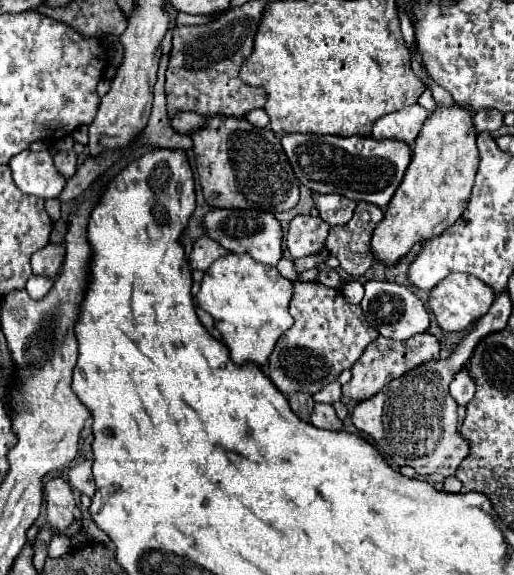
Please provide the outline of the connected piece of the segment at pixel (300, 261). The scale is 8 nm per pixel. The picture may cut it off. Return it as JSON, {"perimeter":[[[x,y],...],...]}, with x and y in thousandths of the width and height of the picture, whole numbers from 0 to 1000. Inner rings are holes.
{"perimeter":[[[628,435],[625,442],[617,442],[617,449],[578,449],[578,452],[570,452],[570,459],[574,459],[578,473],[589,473],[589,470],[613,466],[617,459],[632,456],[632,449],[636,449],[636,435]]]}

